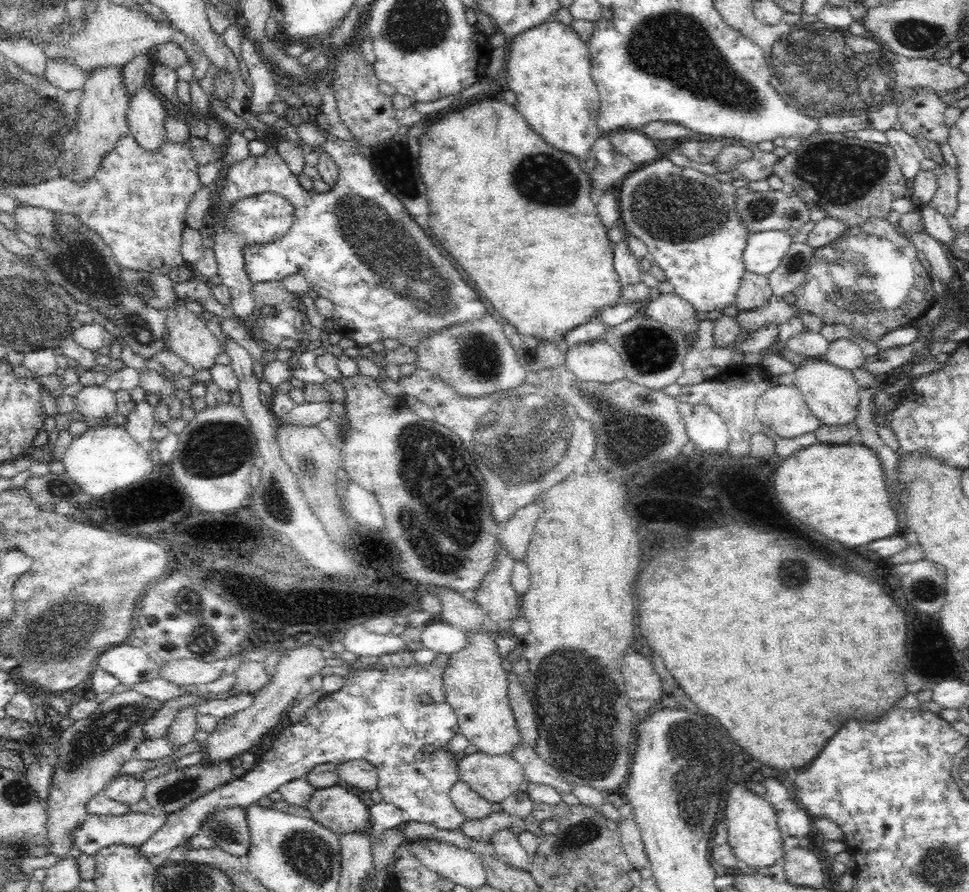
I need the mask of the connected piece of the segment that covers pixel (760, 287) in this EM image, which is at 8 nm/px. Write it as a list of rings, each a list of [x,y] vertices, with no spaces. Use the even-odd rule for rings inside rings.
[[[746,272],[738,289],[735,306],[739,312],[751,311],[764,306],[772,295],[767,276]]]

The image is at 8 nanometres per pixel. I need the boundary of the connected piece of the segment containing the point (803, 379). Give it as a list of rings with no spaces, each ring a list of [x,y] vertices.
[[[807,358],[793,373],[795,387],[804,395],[809,410],[820,419],[820,424],[838,426],[855,422],[862,388],[856,383],[851,370],[840,369],[826,358]]]

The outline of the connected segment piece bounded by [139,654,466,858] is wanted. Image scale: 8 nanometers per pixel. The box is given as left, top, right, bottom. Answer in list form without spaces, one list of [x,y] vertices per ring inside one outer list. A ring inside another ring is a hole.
[[[438,654],[430,664],[415,663],[408,668],[404,666],[386,670],[374,670],[370,667],[369,670],[350,673],[342,690],[322,697],[315,706],[305,712],[304,720],[297,722],[296,726],[292,723],[286,730],[281,730],[278,740],[266,754],[262,754],[254,770],[251,769],[244,776],[192,800],[184,808],[169,813],[167,821],[139,846],[140,853],[150,858],[166,850],[173,851],[178,846],[184,846],[189,838],[200,833],[201,822],[205,821],[210,813],[222,807],[225,809],[257,804],[260,798],[268,796],[270,792],[276,792],[279,786],[307,776],[314,766],[327,763],[342,765],[357,760],[367,761],[376,766],[379,775],[377,789],[382,794],[383,801],[399,807],[404,820],[432,824],[442,830],[461,830],[461,825],[466,820],[454,806],[449,795],[450,788],[460,780],[460,761],[453,758],[453,753],[449,752],[448,748],[450,739],[460,733],[458,717],[448,704],[444,693],[444,670],[448,667],[450,658],[450,654]],[[425,746],[433,746],[434,750],[425,754],[422,751]]]

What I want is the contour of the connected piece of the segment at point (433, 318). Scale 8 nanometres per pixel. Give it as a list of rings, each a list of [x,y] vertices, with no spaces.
[[[328,132],[325,134],[325,152],[334,160],[339,176],[337,184],[324,194],[302,188],[278,154],[280,139],[277,137],[265,139],[269,150],[262,156],[250,156],[228,169],[226,181],[218,194],[220,216],[224,216],[224,210],[230,210],[232,204],[267,191],[280,194],[295,209],[294,223],[282,238],[244,246],[245,270],[250,281],[253,284],[283,281],[291,275],[302,275],[311,290],[333,302],[333,332],[351,338],[357,345],[370,345],[377,340],[398,340],[400,345],[412,348],[430,334],[448,326],[478,320],[489,314],[486,303],[478,298],[468,282],[464,282],[460,272],[454,270],[450,258],[436,248],[430,236],[424,234],[424,230],[408,214],[404,204],[380,182],[370,158],[362,156],[354,142],[339,140]]]

